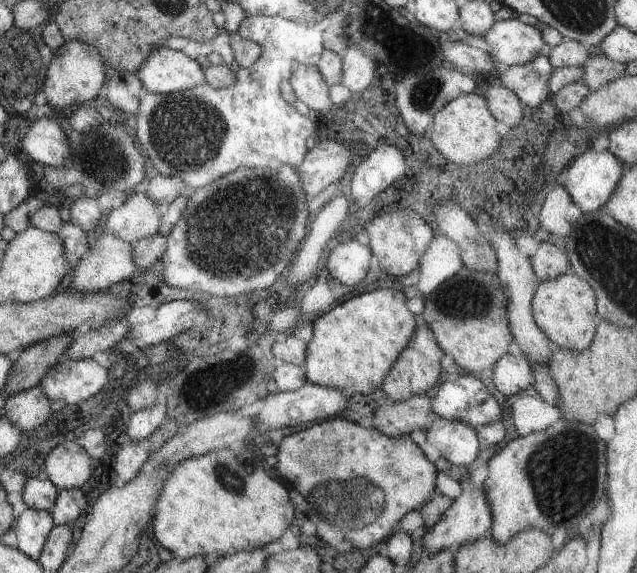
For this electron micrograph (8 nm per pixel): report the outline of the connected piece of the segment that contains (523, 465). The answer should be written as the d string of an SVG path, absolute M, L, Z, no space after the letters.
M563 418L545 429L518 436L506 443L487 460L488 473L481 487L490 511L490 536L498 544L504 544L525 528L535 528L549 535L555 549L563 545L569 537L569 531L581 519L585 519L595 507L597 499L603 497L603 481L606 480L605 448L605 443L595 435L592 425Z

